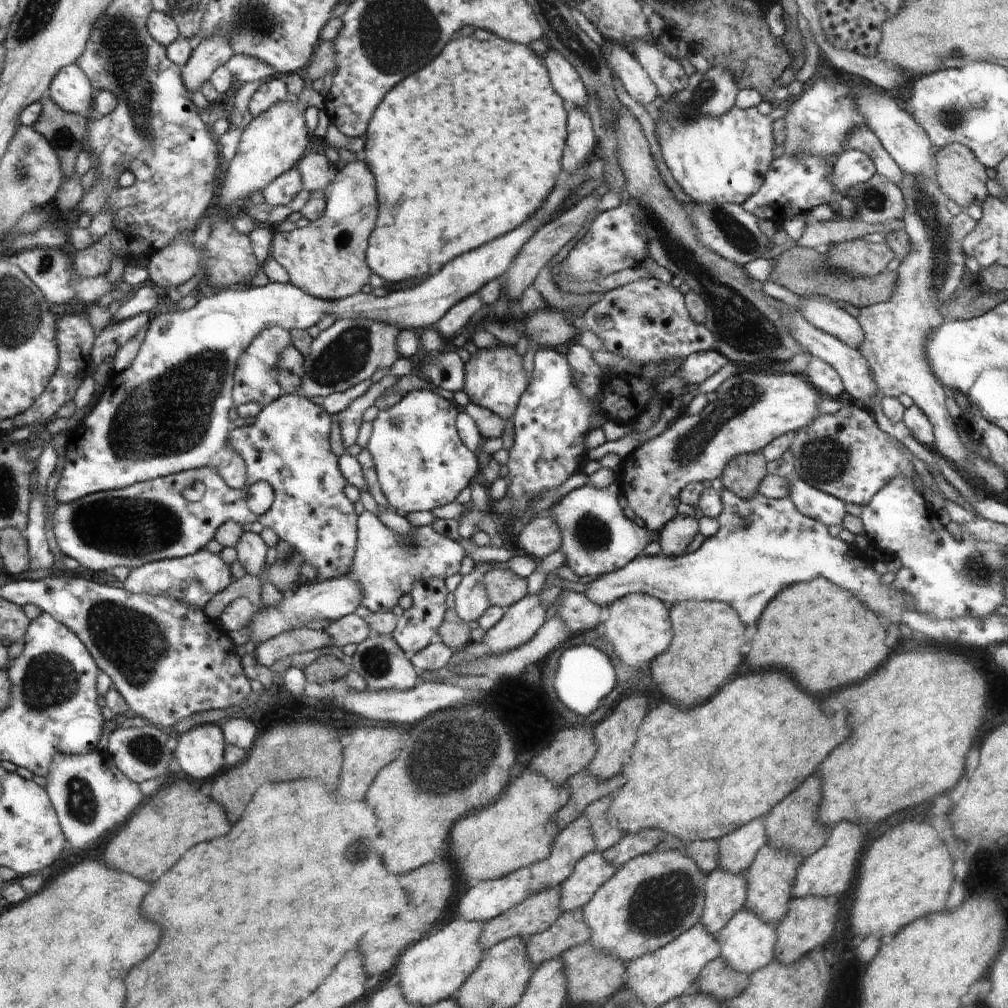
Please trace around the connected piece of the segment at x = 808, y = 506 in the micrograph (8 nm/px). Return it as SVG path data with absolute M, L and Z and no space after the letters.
M795 481L787 496L803 514L827 526L842 524L846 518L846 502L829 493L823 493L806 481Z

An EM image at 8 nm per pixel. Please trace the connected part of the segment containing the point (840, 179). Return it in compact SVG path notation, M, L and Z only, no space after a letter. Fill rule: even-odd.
M846 149L841 152L833 166L834 188L842 197L852 195L855 188L861 186L868 179L872 179L877 173L873 158L866 151L856 149Z

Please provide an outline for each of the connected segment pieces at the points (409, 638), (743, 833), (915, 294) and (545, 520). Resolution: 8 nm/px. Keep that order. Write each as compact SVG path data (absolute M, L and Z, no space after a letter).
M433 578L427 581L418 581L413 584L410 596L412 607L404 611L397 619L397 627L390 636L395 643L405 652L406 658L411 658L414 653L422 650L430 641L438 638L438 632L447 609L446 606L446 583L443 578Z
M765 818L754 819L729 835L725 834L718 842L719 866L734 874L744 874L758 850L769 842Z
M903 175L899 187L905 200L905 211L900 220L903 221L903 229L909 236L909 251L897 269L896 288L894 288L892 298L885 303L876 303L859 310L856 320L862 327L865 339L857 350L868 361L880 394L884 397L898 397L900 394L910 396L914 405L921 408L921 411L925 412L925 415L933 423L933 433L936 437L933 449L938 454L942 454L941 456L950 462L950 466L956 470L965 471L974 477L976 473L970 464L970 450L966 449L960 441L958 429L956 429L957 425L952 421L952 417L946 409L945 389L939 378L934 374L926 356L926 344L931 338L930 334L944 322L939 309L958 290L962 275L967 270L964 265L966 254L961 243L952 238L950 220L952 220L953 215L946 207L948 198L940 190L937 181L928 175Z
M546 516L534 517L518 533L517 548L540 562L550 553L559 550L560 534L553 520Z

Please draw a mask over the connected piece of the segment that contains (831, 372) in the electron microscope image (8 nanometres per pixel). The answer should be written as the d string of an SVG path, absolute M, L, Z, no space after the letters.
M818 357L811 358L804 376L823 397L839 398L845 393L839 372Z

